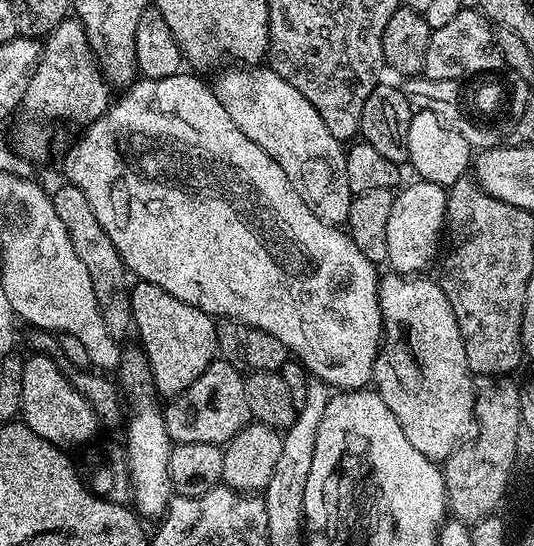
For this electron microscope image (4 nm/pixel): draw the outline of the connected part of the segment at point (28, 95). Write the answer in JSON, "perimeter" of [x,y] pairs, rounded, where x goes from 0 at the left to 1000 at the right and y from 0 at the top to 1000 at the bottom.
{"perimeter":[[[124,35],[109,42],[109,49],[101,49],[81,77],[75,114],[49,159],[41,192],[67,214],[107,214],[112,222],[170,225],[182,222],[202,201],[206,190],[202,168],[206,168],[206,158],[195,147],[195,134],[180,112],[180,103],[172,97],[155,42],[140,35]]]}

